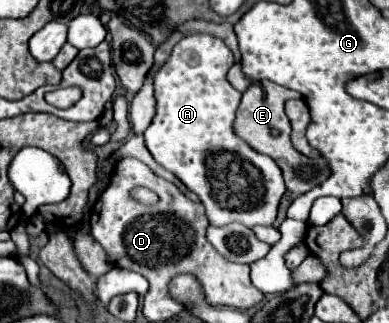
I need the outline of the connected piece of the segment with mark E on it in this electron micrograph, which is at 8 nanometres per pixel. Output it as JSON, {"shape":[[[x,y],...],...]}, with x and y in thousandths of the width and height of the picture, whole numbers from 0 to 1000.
{"shape":[[[676,248],[648,260],[620,307],[620,325],[609,337],[609,368],[604,368],[604,406],[630,430],[656,467],[692,480],[702,498],[712,498],[717,523],[728,529],[728,554],[738,573],[738,591],[748,598],[789,598],[810,579],[810,505],[805,492],[774,480],[753,449],[748,449],[748,399],[743,399],[743,368],[728,344],[728,319],[738,307],[769,300],[763,282],[733,276],[697,251]]]}

